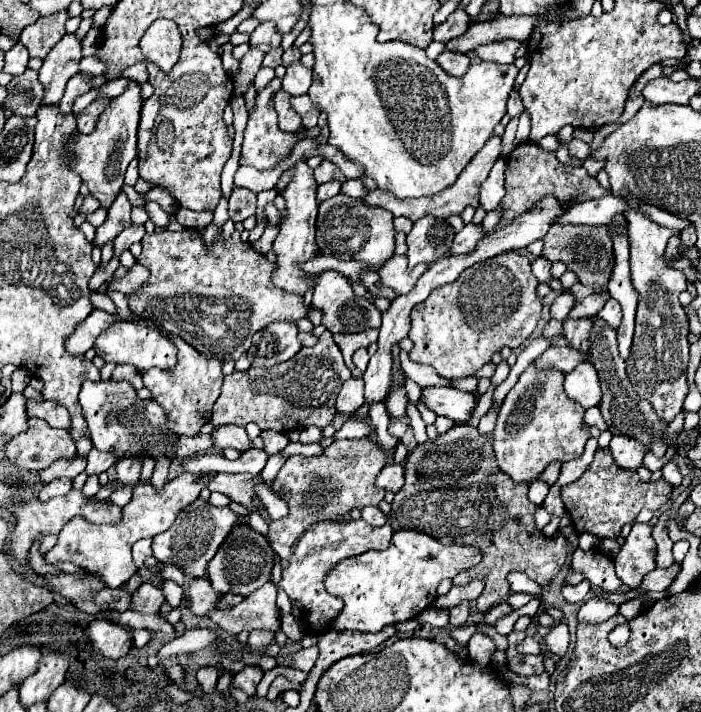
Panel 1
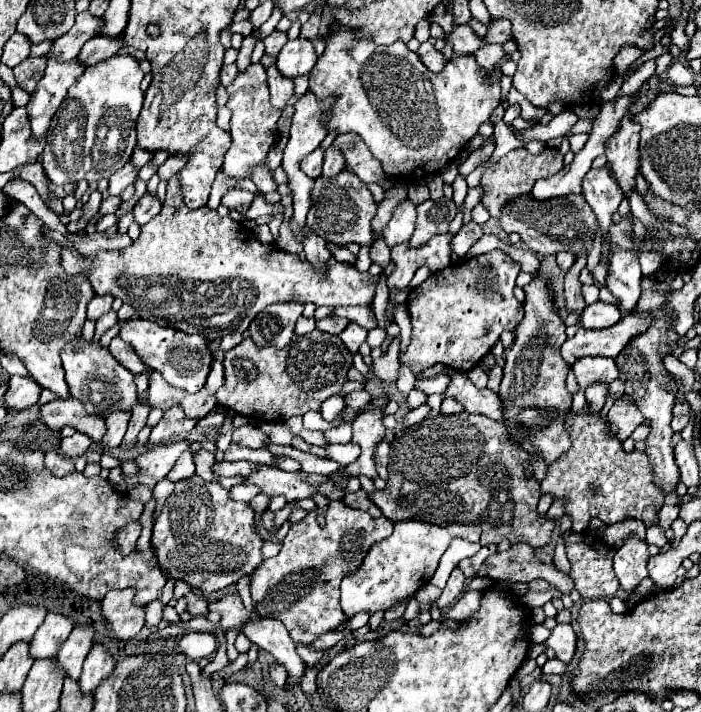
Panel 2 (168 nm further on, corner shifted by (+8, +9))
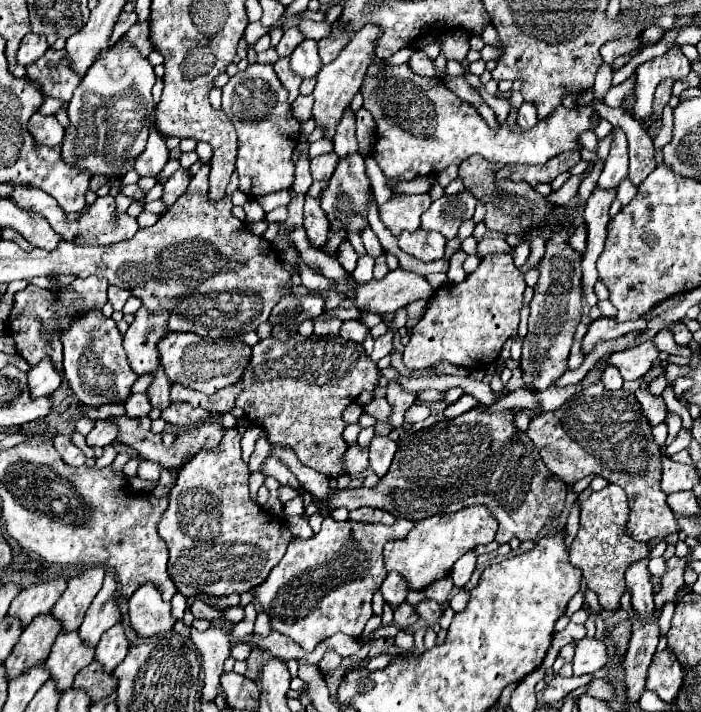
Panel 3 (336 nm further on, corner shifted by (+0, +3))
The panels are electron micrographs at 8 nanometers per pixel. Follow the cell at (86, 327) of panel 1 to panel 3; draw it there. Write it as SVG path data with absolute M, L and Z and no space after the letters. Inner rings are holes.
M110 285L110 289L108 289L108 301L112 303L114 311L122 311L122 307L124 307L124 303L126 303L128 297L132 297L132 293L130 293L128 289L124 289L124 287L116 287L116 285Z

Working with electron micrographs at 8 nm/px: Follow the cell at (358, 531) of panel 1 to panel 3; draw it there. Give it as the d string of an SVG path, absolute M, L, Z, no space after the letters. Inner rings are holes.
M326 517L320 533L312 539L294 539L266 583L254 589L256 601L270 615L272 629L296 639L304 651L312 651L322 639L334 633L360 637L366 621L372 617L372 593L380 589L386 577L382 547L386 541L404 539L414 525L408 519L396 519L394 525L380 525L338 523Z

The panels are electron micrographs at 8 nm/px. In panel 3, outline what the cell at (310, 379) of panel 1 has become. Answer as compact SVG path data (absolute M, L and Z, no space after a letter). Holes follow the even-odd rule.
M300 333L292 335L288 341L280 341L274 337L262 339L252 347L252 359L244 373L244 391L236 399L236 407L242 407L248 421L262 427L268 433L272 445L290 447L302 465L316 469L326 477L348 475L344 467L344 453L348 449L342 439L342 431L346 423L342 421L342 411L358 399L362 391L374 391L378 383L378 367L366 355L362 343L344 341L338 335L310 335L302 337Z

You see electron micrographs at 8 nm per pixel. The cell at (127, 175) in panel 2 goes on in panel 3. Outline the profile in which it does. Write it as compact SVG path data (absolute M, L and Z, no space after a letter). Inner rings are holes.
M150 127L146 149L140 155L136 155L134 169L140 173L140 177L158 175L162 171L162 167L168 163L168 159L170 159L170 151L166 147L164 135L160 135L160 131L156 131L156 127Z

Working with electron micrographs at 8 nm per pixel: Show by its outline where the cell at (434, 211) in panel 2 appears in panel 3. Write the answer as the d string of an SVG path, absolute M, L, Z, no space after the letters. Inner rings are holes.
M462 191L450 197L442 195L424 211L422 229L438 231L446 239L454 239L462 221L474 215L474 207L476 207L476 197L472 197L470 191Z

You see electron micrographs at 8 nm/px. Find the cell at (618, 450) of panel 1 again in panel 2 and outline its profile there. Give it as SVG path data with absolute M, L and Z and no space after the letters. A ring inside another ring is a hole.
M616 401L612 405L606 421L608 421L608 429L612 431L612 435L616 435L620 441L626 441L632 435L632 431L636 429L636 425L644 421L644 417L636 405L632 405L628 401Z

